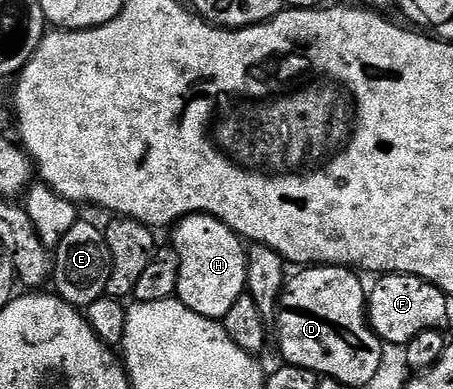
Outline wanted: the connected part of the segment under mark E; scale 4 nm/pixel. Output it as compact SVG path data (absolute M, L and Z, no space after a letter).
M78 220L54 248L54 257L50 262L50 282L56 285L55 293L62 301L77 308L87 308L94 304L94 300L107 295L111 271L112 257L104 230L92 222Z

